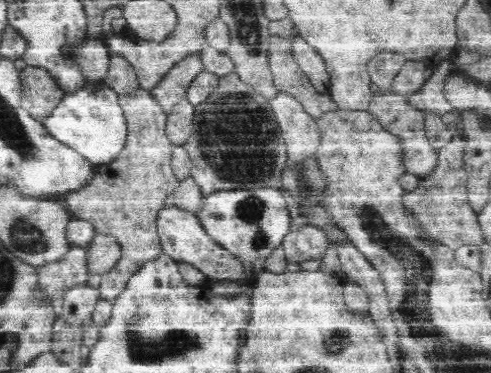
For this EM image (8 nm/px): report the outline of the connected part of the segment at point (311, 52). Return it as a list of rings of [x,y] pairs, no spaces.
[[[300,36],[292,40],[292,52],[312,86],[320,94],[330,95],[332,92],[332,75],[328,71],[324,55],[320,54]]]

